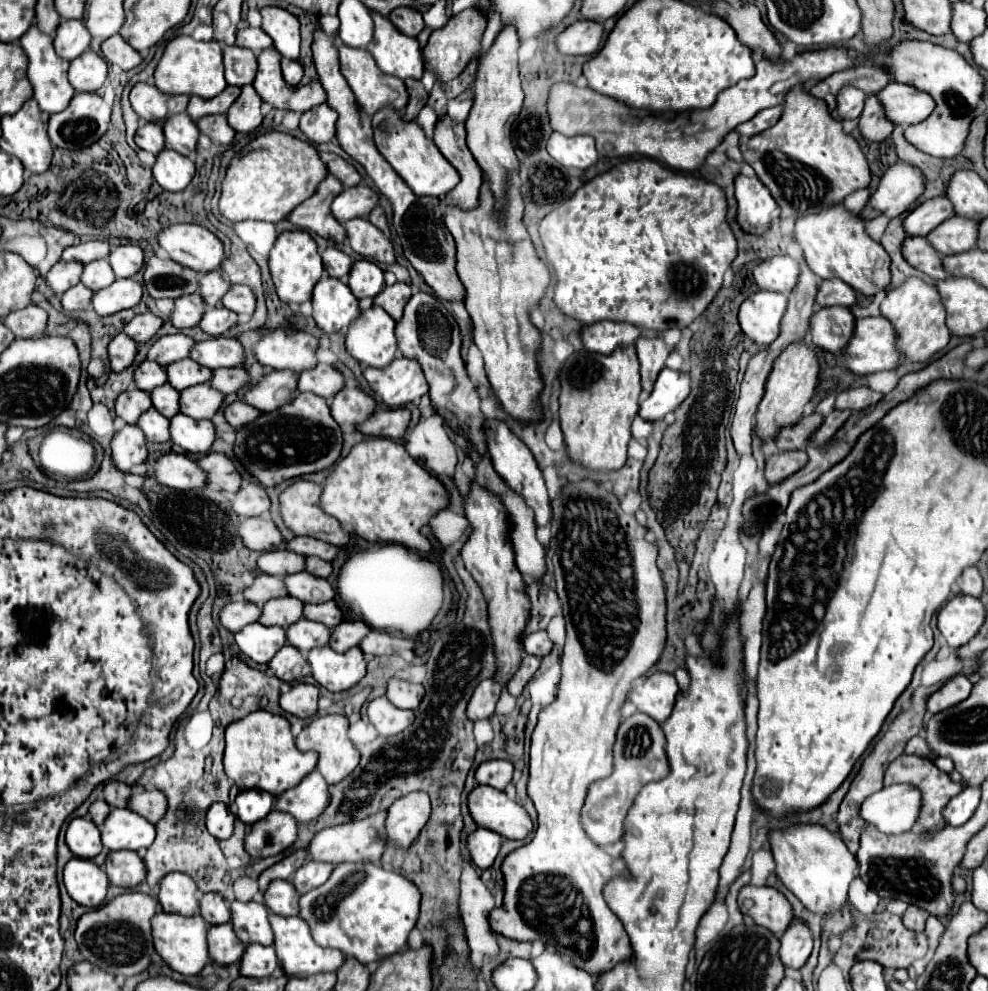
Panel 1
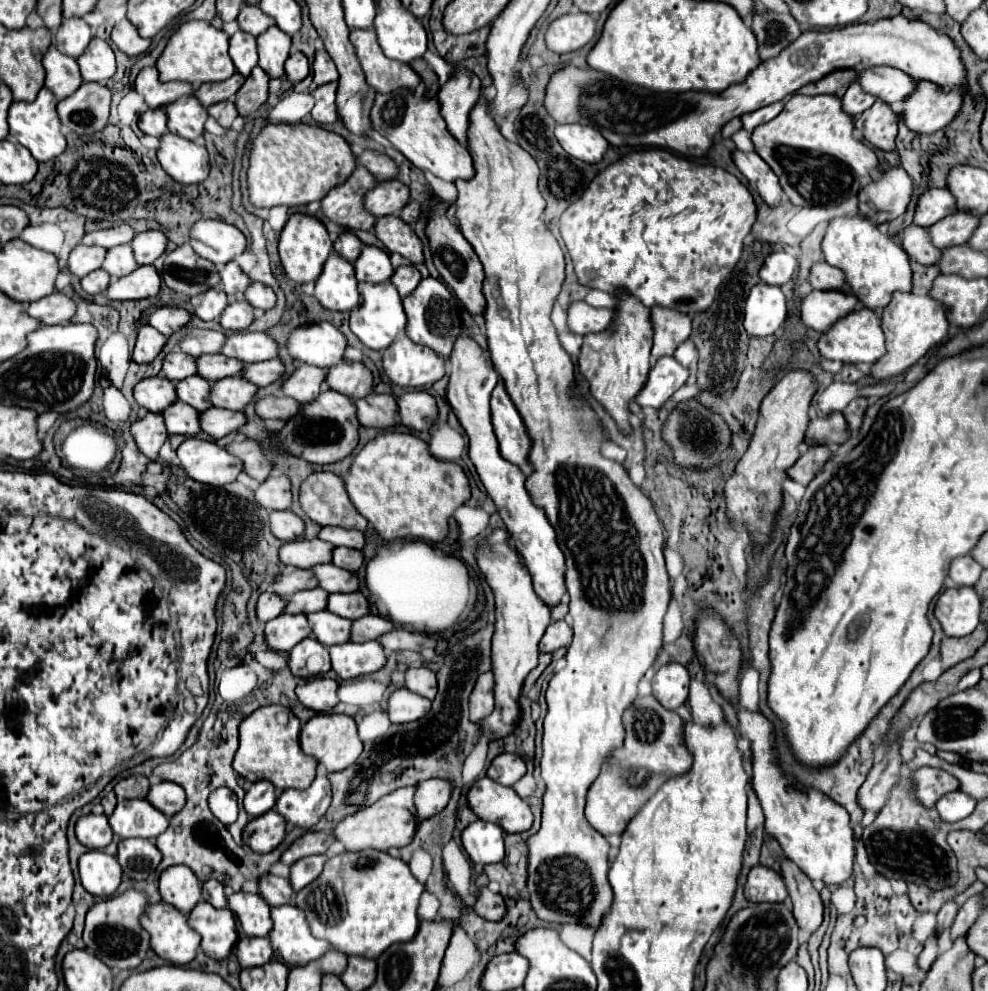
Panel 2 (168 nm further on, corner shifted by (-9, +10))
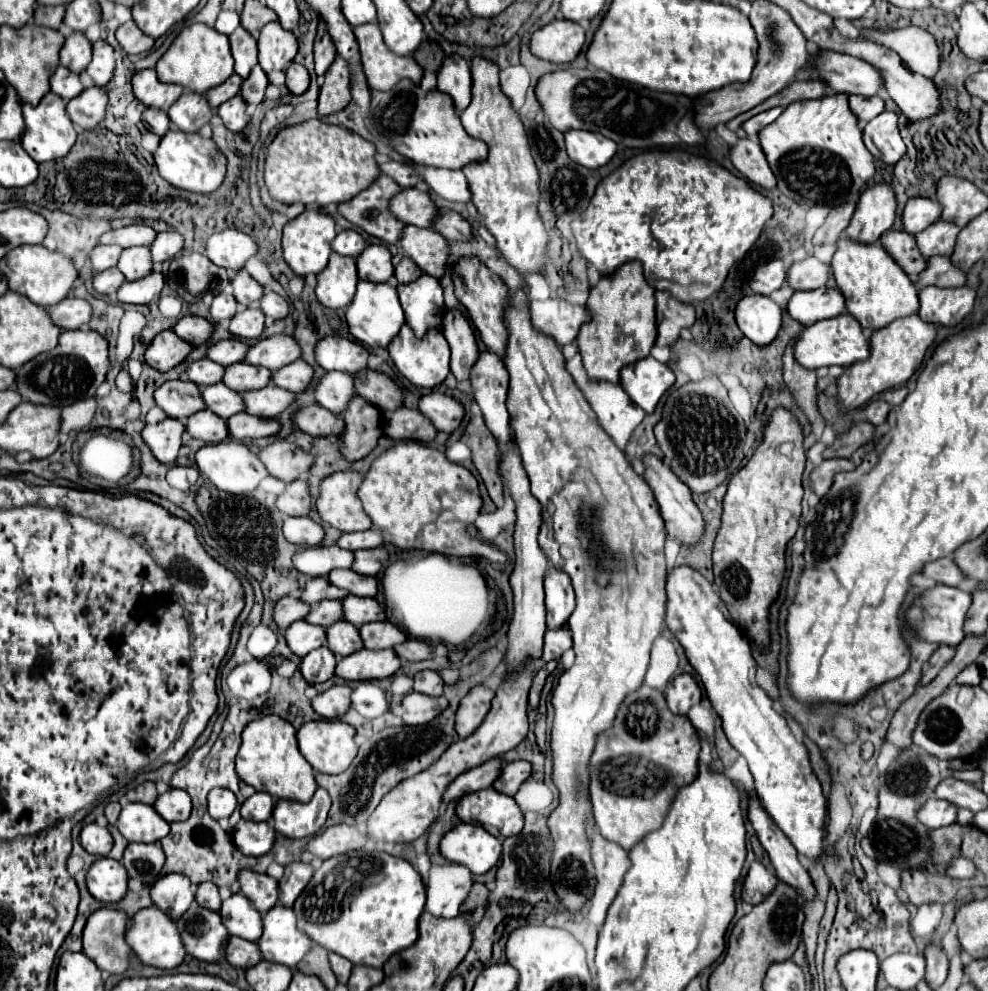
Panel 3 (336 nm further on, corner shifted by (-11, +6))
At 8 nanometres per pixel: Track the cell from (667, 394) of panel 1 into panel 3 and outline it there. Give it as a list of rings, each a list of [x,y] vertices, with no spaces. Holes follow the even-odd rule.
[[[644,357],[644,361],[636,361],[636,365],[628,365],[628,369],[620,371],[622,389],[646,413],[654,411],[660,397],[674,385],[674,381],[676,377],[670,367],[652,357]]]

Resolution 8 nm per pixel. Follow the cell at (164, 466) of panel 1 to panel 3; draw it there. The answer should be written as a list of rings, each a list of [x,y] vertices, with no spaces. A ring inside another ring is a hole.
[[[222,441],[216,445],[204,445],[196,457],[194,457],[200,473],[204,479],[208,479],[210,483],[214,483],[218,489],[226,491],[226,493],[250,493],[258,487],[258,483],[268,477],[270,473],[264,469],[264,463],[256,457],[254,451],[250,451],[246,445],[238,443],[238,441]]]

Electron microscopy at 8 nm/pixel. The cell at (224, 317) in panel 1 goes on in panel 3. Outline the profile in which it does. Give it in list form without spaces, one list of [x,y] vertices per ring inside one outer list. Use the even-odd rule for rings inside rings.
[[[248,307],[246,311],[240,311],[232,317],[228,329],[240,339],[260,339],[264,331],[264,313],[260,309]]]

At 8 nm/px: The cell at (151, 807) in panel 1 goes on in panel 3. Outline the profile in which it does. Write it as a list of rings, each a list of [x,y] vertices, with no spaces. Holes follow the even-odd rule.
[[[170,789],[156,799],[154,809],[168,823],[186,821],[190,817],[190,811],[192,811],[192,801],[190,801],[190,795],[186,791]]]

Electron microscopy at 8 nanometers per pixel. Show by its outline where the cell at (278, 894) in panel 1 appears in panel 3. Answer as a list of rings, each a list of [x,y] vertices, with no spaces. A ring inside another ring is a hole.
[[[242,869],[238,873],[240,893],[256,905],[256,909],[264,915],[278,903],[278,881],[268,877],[266,873],[256,873],[250,869]]]

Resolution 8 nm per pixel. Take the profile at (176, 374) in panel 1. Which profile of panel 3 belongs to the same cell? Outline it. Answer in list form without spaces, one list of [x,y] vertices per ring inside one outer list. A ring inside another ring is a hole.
[[[234,363],[234,365],[226,367],[226,373],[224,373],[224,385],[228,385],[230,389],[234,389],[238,393],[262,389],[270,383],[272,383],[270,369],[248,365],[248,363]]]

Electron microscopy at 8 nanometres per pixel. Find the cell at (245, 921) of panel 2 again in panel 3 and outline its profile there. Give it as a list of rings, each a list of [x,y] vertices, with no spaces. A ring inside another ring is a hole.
[[[236,893],[230,899],[222,901],[220,915],[230,935],[236,935],[248,941],[260,939],[262,915],[254,909],[254,905],[242,893]]]

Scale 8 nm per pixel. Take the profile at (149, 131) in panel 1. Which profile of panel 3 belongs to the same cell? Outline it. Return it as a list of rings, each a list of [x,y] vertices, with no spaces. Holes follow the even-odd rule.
[[[146,109],[142,113],[142,121],[158,135],[164,135],[170,129],[170,117],[162,109]]]

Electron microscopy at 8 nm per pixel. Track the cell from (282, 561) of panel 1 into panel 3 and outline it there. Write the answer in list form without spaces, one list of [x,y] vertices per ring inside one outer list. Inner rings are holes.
[[[338,545],[308,547],[294,555],[294,567],[308,577],[326,577],[332,569],[338,567],[350,569],[352,563],[354,563],[354,553],[340,549]]]

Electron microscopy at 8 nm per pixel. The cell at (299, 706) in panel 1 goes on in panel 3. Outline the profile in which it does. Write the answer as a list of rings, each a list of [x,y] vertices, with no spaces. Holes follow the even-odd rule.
[[[334,685],[328,691],[320,693],[316,699],[312,699],[312,707],[324,719],[338,719],[350,709],[350,695],[352,689],[348,685]]]

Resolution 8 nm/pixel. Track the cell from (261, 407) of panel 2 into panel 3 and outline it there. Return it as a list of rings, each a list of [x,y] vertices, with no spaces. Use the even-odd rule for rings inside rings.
[[[310,405],[294,415],[294,423],[312,437],[340,437],[344,433],[344,421],[320,405]]]

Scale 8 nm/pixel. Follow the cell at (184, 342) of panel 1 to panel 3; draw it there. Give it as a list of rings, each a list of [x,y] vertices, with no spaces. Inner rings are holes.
[[[228,339],[228,341],[218,341],[212,343],[208,349],[208,359],[220,363],[220,365],[234,365],[244,361],[244,353],[248,351],[248,345],[242,343],[240,339]]]

